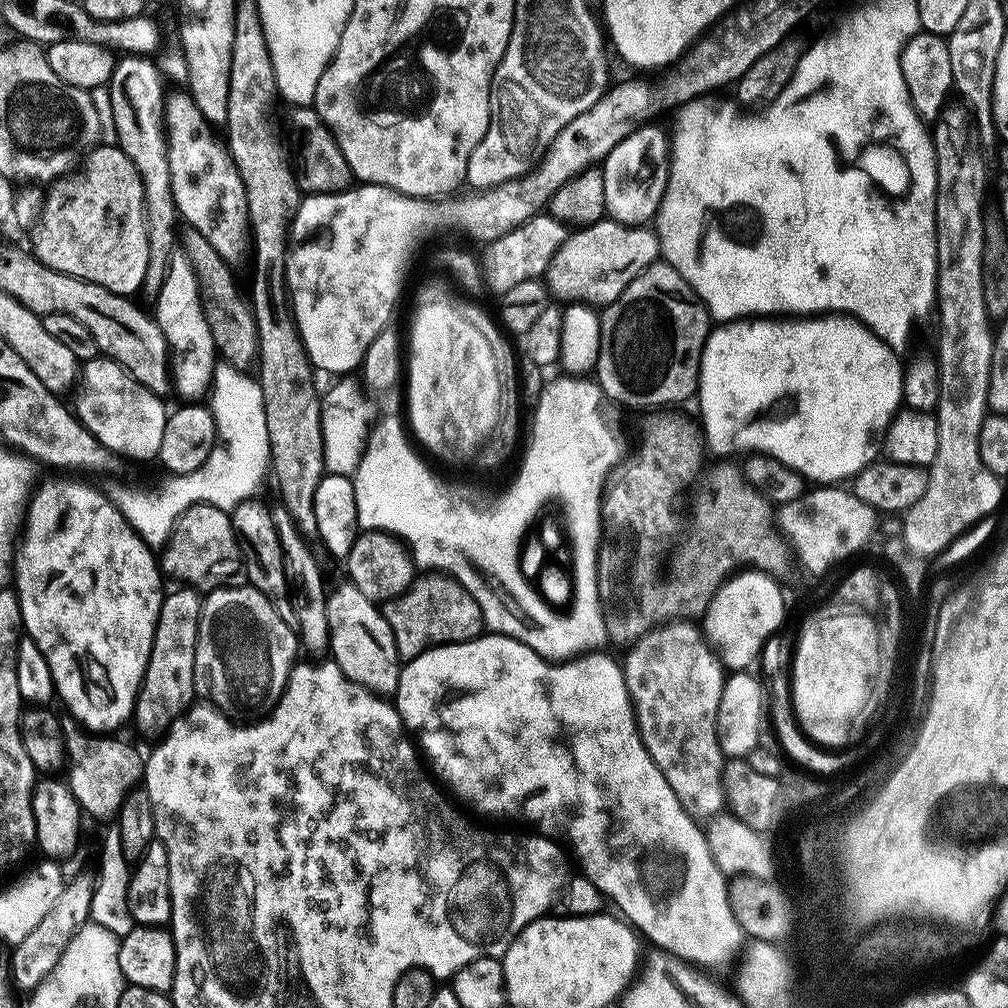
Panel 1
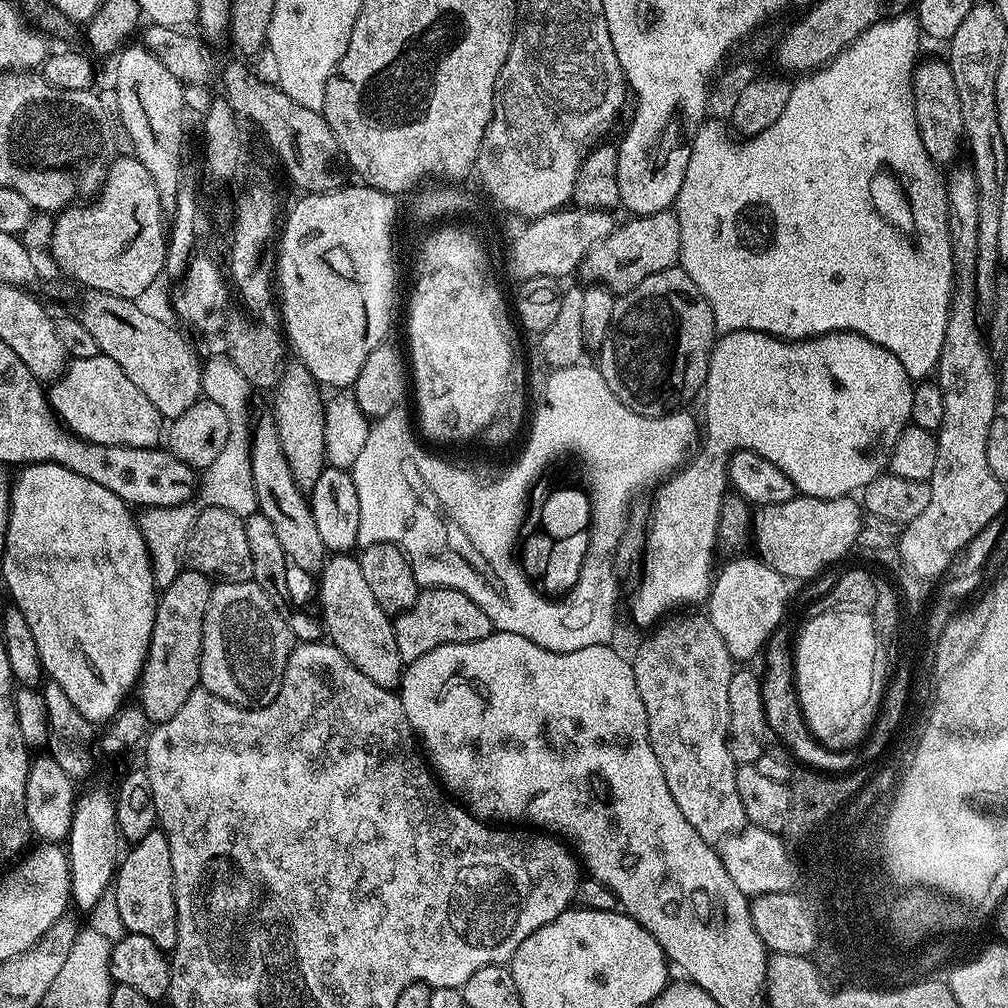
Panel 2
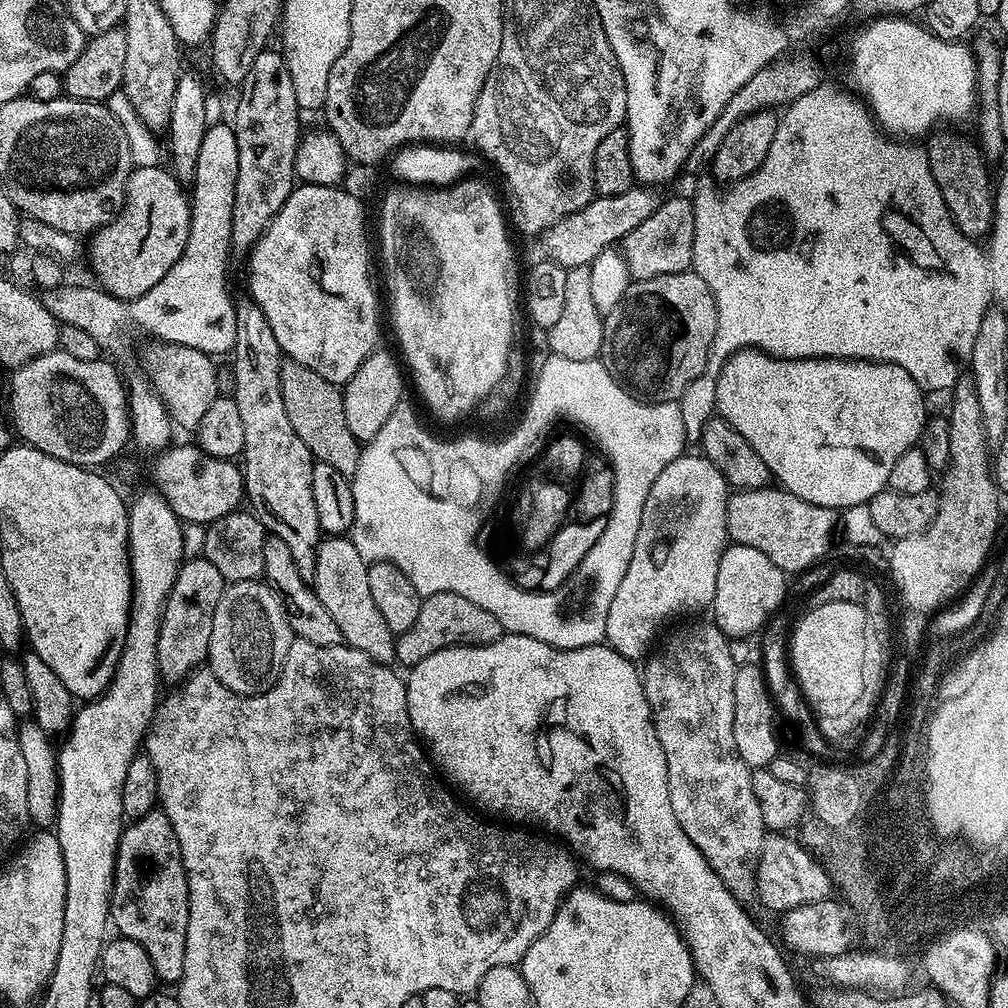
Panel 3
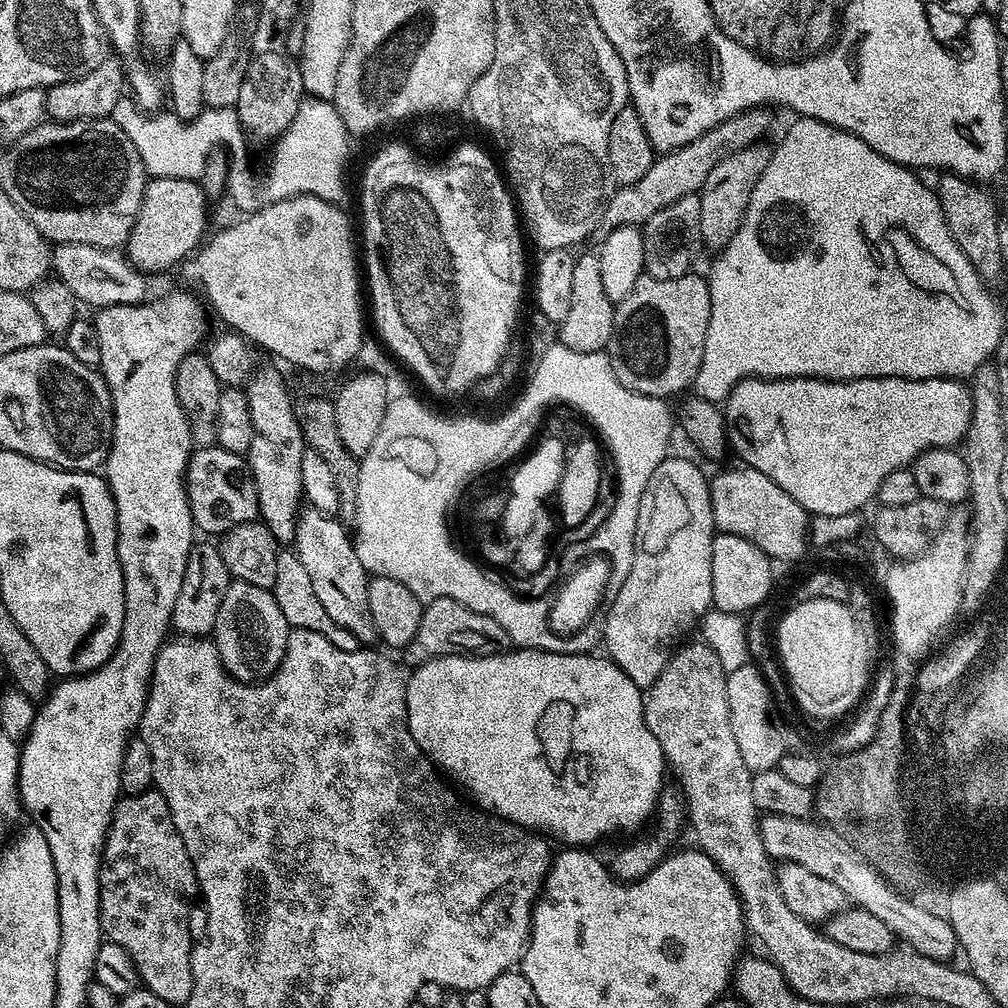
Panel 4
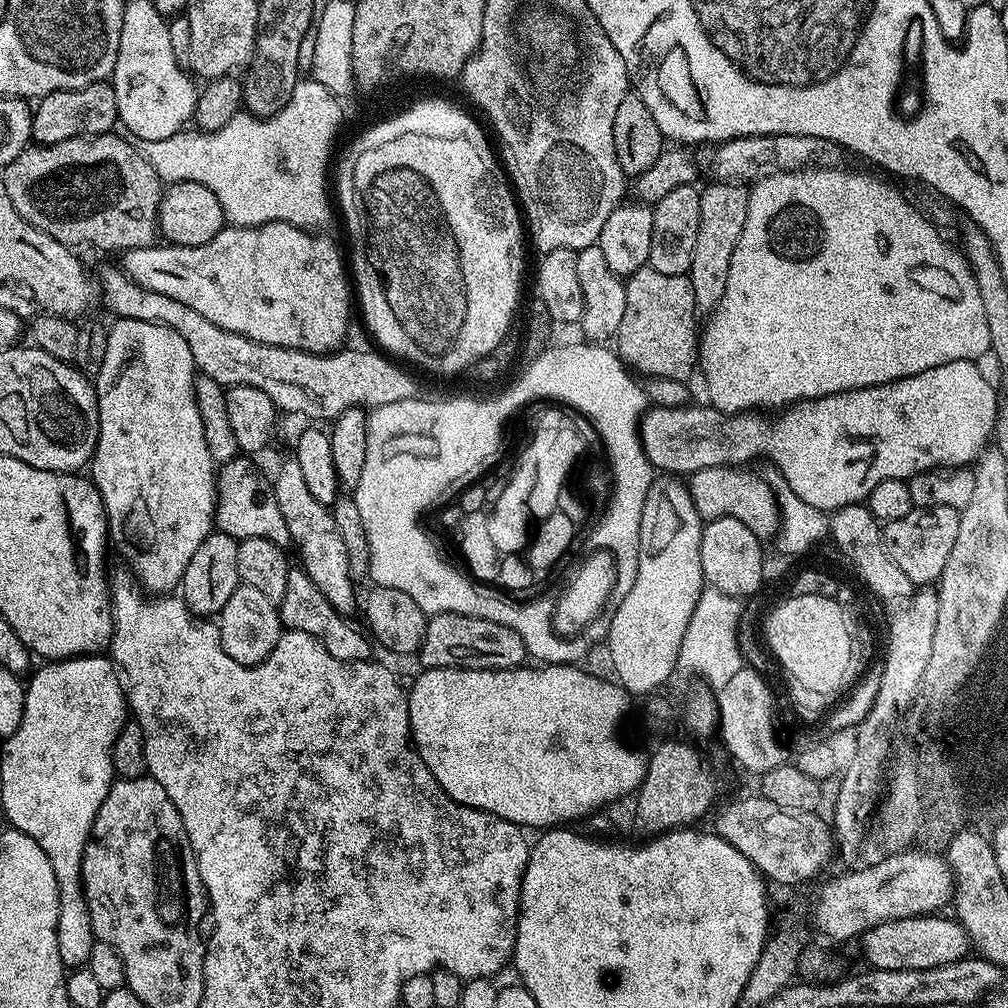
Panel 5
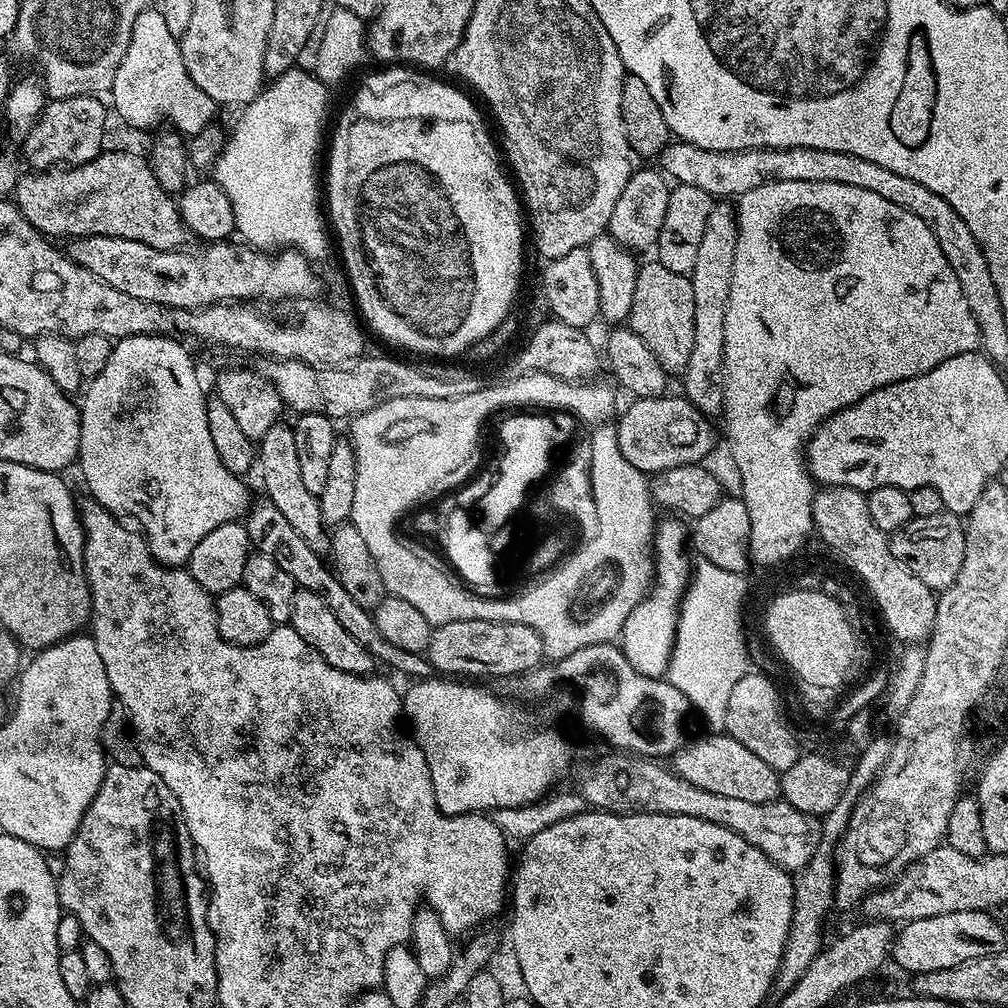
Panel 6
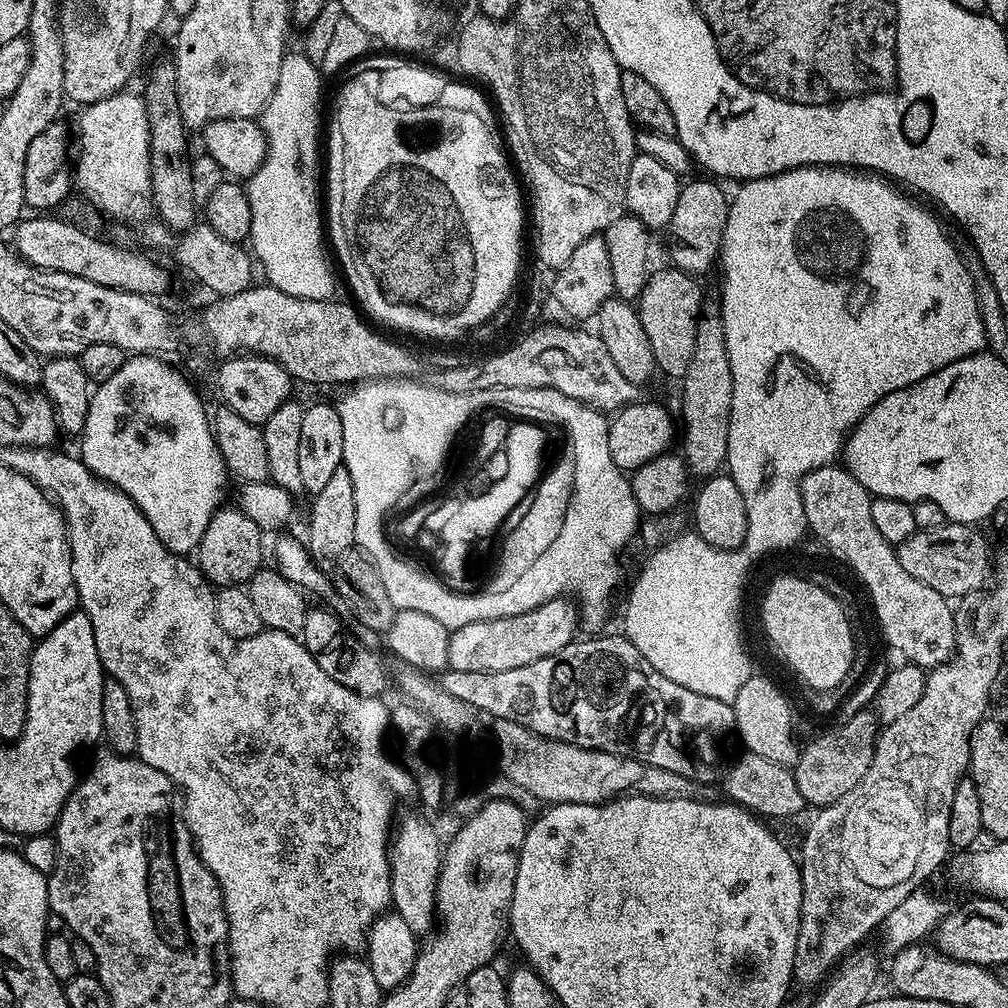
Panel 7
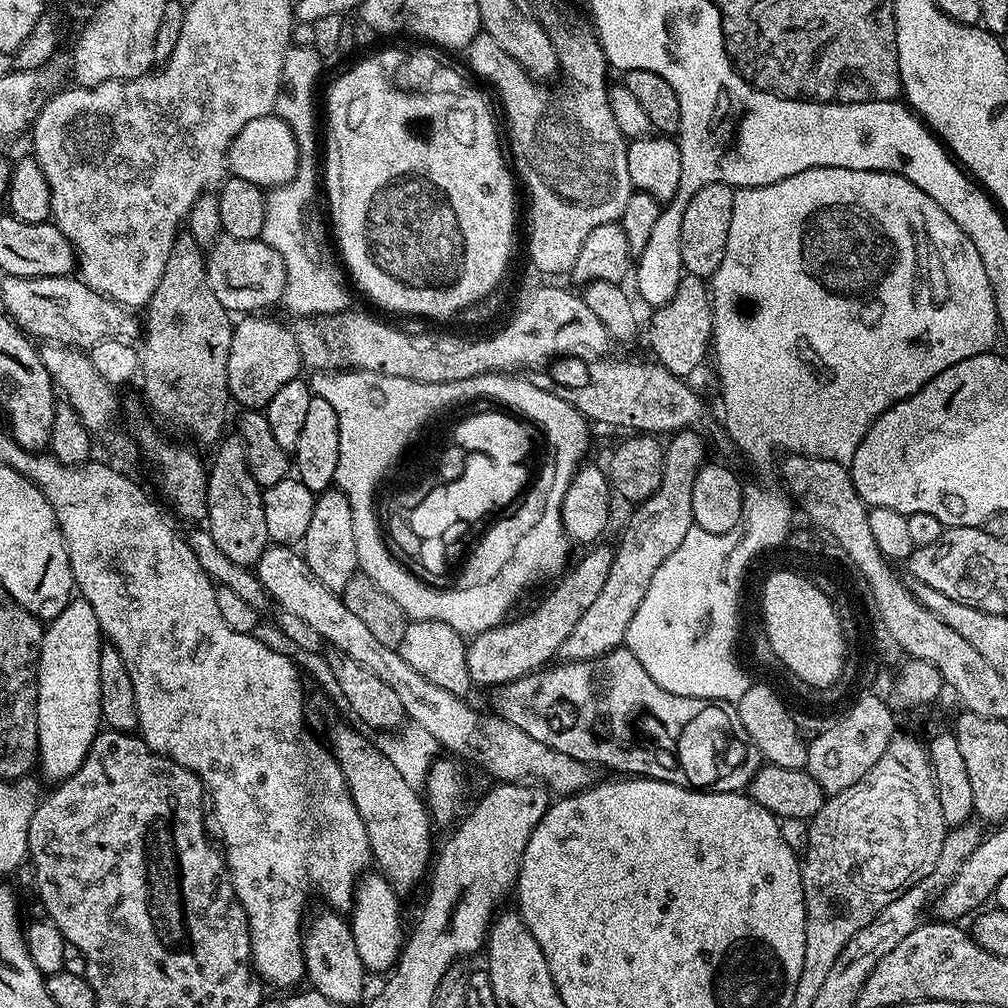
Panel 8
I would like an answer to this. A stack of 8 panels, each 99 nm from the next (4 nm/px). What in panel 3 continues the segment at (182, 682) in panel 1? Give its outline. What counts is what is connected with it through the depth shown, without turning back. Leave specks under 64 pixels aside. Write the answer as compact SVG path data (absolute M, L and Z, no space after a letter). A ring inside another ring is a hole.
M203 554L185 559L178 578L166 598L162 626L158 630L158 670L161 681L183 682L207 661L210 646L210 626L214 626L214 610L222 598L226 582L218 574L218 566Z

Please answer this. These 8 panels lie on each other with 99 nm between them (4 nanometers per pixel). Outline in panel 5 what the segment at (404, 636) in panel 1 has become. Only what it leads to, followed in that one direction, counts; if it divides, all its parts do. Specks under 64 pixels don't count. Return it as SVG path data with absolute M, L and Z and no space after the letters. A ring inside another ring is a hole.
M440 612L437 616L428 616L426 634L420 643L418 653L419 667L426 668L493 668L506 670L507 668L519 668L529 659L526 646L510 626L502 626L498 622L490 622L486 618L474 618L466 614L454 614L453 612Z

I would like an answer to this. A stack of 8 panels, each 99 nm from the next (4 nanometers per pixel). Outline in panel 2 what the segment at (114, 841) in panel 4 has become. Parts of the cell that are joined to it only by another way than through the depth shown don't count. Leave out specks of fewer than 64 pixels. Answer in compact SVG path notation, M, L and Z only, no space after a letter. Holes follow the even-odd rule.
M154 830L146 834L128 851L128 857L121 859L114 882L117 908L128 932L146 934L157 942L175 941L176 899L174 898L174 866L170 866L170 842L166 834Z

